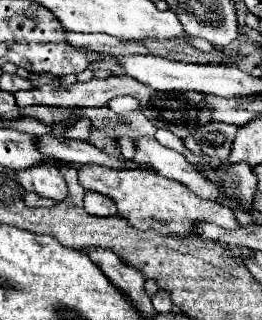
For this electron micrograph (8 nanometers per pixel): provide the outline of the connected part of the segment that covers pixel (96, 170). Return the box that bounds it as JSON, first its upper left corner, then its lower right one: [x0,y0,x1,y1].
[77,165,239,239]

